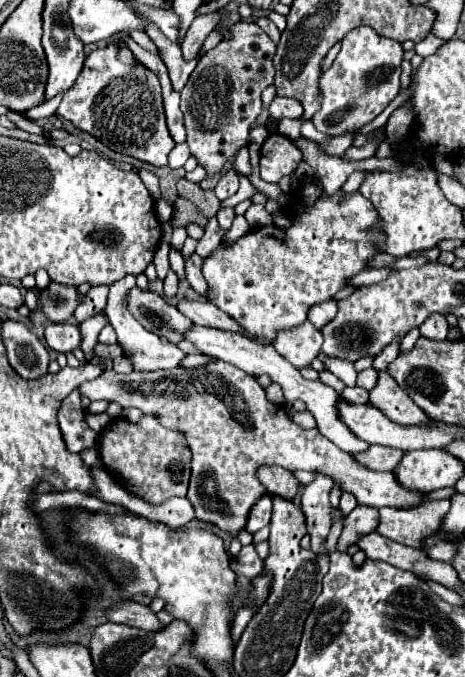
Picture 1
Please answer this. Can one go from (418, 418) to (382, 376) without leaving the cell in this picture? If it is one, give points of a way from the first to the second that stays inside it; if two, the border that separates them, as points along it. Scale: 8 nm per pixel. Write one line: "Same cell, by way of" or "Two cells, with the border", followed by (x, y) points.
Same cell, by way of (394, 398)

